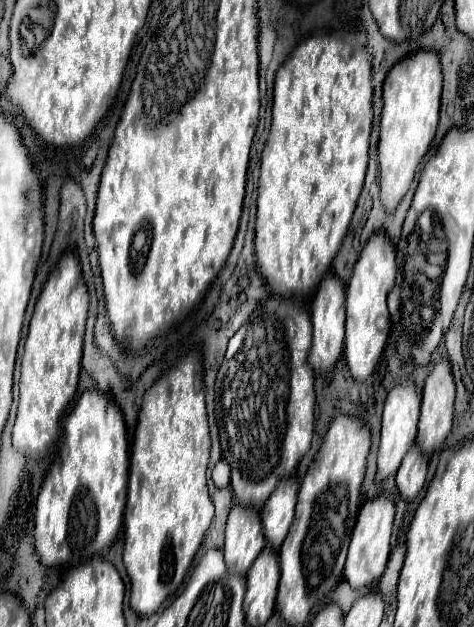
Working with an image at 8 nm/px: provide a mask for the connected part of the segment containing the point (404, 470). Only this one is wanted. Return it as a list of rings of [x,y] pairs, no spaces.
[[[411,447],[397,471],[397,489],[399,495],[405,501],[411,501],[417,497],[417,493],[423,489],[425,485],[425,477],[427,477],[427,463],[429,457],[423,455],[417,447]]]

